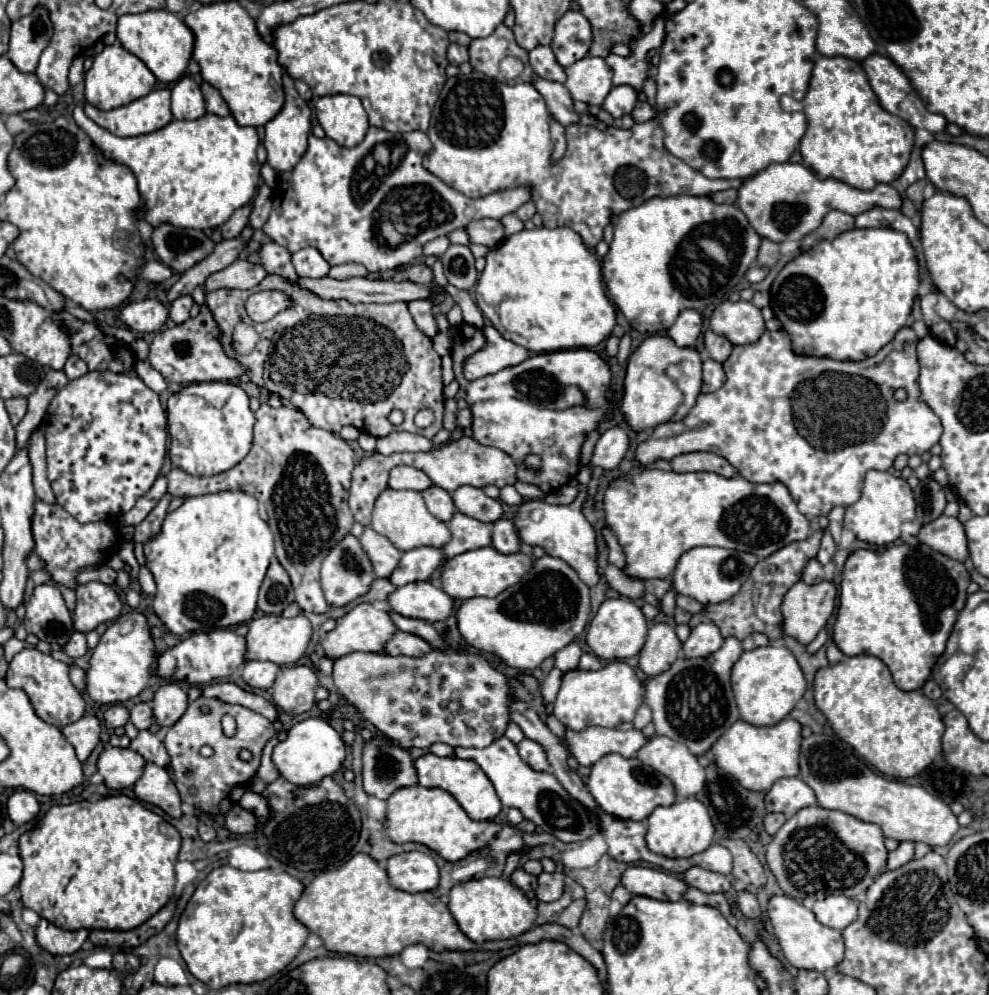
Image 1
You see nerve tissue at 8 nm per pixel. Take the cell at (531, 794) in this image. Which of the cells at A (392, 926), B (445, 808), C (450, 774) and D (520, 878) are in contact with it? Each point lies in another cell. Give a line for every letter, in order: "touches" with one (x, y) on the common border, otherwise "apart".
A: apart
B: apart
C: touches (485, 775)
D: apart

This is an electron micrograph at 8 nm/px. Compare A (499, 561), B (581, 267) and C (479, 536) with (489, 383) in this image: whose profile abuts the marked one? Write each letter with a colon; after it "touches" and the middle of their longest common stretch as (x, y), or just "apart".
A: apart
B: touches (574, 348)
C: apart

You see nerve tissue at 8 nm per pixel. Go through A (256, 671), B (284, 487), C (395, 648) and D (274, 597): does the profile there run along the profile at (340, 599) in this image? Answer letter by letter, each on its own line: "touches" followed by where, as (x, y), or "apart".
A: apart
B: touches (320, 567)
C: apart
D: apart

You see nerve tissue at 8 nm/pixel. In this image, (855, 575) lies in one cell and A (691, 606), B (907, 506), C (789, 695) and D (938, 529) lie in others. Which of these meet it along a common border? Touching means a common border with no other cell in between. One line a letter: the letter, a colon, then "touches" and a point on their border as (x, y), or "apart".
A: apart
B: touches (888, 544)
C: apart
D: touches (942, 552)

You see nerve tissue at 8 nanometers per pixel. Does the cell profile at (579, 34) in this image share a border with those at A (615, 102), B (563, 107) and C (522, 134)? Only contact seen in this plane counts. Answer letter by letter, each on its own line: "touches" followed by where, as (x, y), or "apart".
A: apart
B: apart
C: apart

